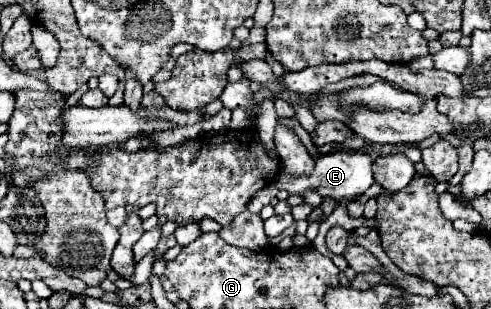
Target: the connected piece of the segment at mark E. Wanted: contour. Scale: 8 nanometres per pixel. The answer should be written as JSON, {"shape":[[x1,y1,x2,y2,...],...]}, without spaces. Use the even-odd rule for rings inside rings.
{"shape":[[339,150,339,152,331,152,327,156,319,156,315,162,315,172,311,176,305,178,295,178,280,172,275,185,279,190,286,190,289,194,299,194,303,190,319,190,319,194,323,198,333,198,333,200,355,200,359,198,369,186,375,184,373,180,373,172,371,172,371,156,365,152,357,152,357,150]]}

